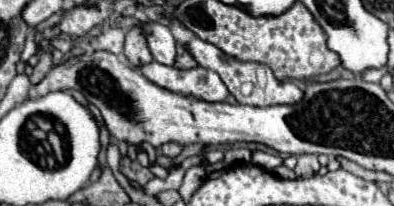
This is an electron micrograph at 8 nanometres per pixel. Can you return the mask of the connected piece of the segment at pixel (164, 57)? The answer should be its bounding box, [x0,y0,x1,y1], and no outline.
[142,23,176,65]

